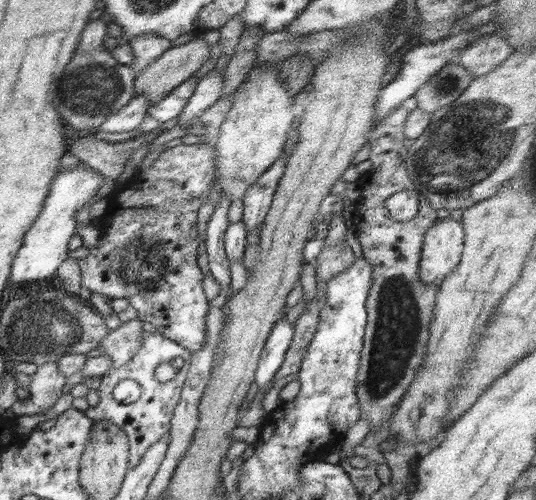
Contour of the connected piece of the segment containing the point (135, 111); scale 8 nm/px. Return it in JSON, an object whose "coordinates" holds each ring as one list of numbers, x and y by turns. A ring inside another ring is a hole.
{"coordinates":[[144,94,134,96,120,111,109,115,106,121,103,121,97,131,106,131,106,133,126,133,134,131,140,127,140,123,147,116,149,107,148,98]]}

